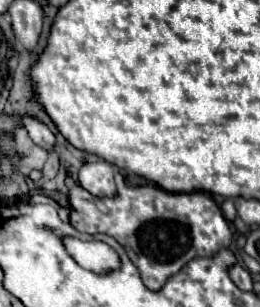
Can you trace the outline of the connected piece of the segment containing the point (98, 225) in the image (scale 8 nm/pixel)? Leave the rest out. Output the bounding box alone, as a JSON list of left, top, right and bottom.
[64,175,232,291]

